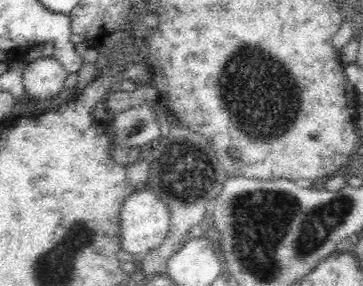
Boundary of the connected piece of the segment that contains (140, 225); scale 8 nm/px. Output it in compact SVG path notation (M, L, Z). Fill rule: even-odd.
M135 190L123 198L119 206L119 214L116 215L119 221L119 246L120 251L128 252L137 257L149 253L159 242L163 242L167 228L169 228L169 211L167 205L151 190Z

